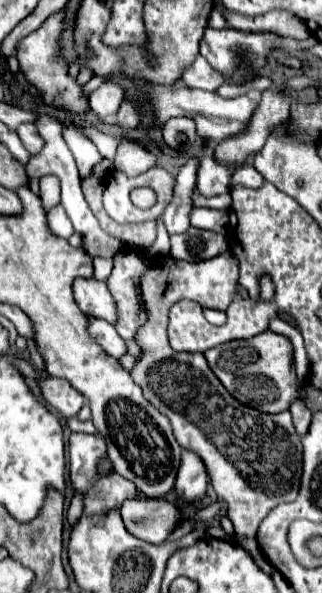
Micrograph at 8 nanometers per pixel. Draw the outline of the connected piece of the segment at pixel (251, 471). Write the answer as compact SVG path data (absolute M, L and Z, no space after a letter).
M234 254L216 256L202 264L166 260L166 264L158 264L144 274L140 286L148 324L136 336L136 342L144 348L144 356L136 358L132 378L144 390L144 396L170 418L180 446L194 450L204 460L216 494L228 504L234 540L271 575L275 568L258 546L256 532L262 518L274 506L294 502L300 490L302 442L292 426L292 416L288 410L264 414L240 404L214 376L204 354L172 350L166 334L168 310L176 302L188 298L202 308L226 308L236 298L238 260Z

